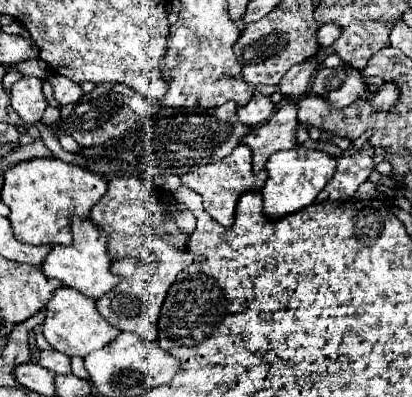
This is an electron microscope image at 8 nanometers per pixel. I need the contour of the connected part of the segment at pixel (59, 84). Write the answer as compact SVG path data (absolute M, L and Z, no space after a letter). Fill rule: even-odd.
M51 75L47 77L53 87L53 97L59 101L59 105L77 103L83 97L83 91L77 83L71 83L71 79L65 79L63 75Z

